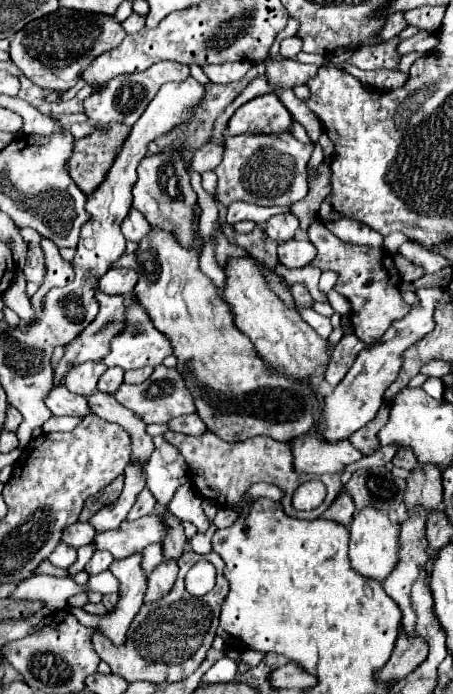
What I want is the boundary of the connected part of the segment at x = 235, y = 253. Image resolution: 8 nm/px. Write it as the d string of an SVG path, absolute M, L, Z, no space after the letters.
M219 231L219 233L217 233L217 241L215 241L215 255L217 255L219 265L223 267L223 263L225 263L227 257L245 257L247 251L241 249L241 247L237 247L237 245L231 245L231 243L225 239L225 235Z

